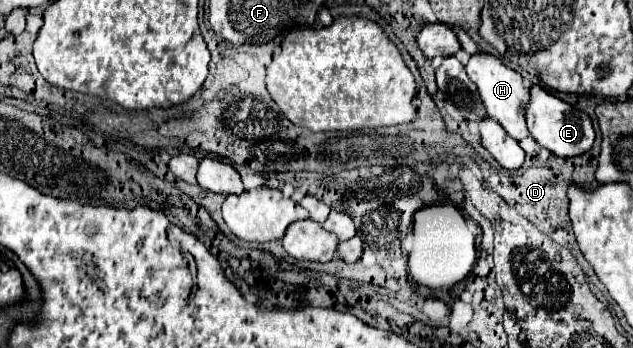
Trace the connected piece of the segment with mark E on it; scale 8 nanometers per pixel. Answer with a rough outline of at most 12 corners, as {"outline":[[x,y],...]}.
{"outline":[[532,86],[530,136],[556,156],[594,144],[590,116]]}

